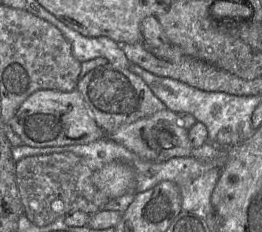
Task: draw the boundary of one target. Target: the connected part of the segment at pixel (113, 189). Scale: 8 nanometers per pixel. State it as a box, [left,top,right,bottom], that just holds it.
[92,161,136,200]

